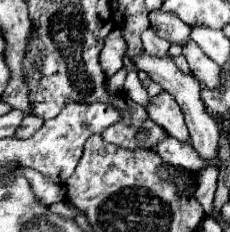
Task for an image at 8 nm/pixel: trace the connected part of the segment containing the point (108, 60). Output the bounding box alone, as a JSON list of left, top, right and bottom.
[100,28,126,76]

